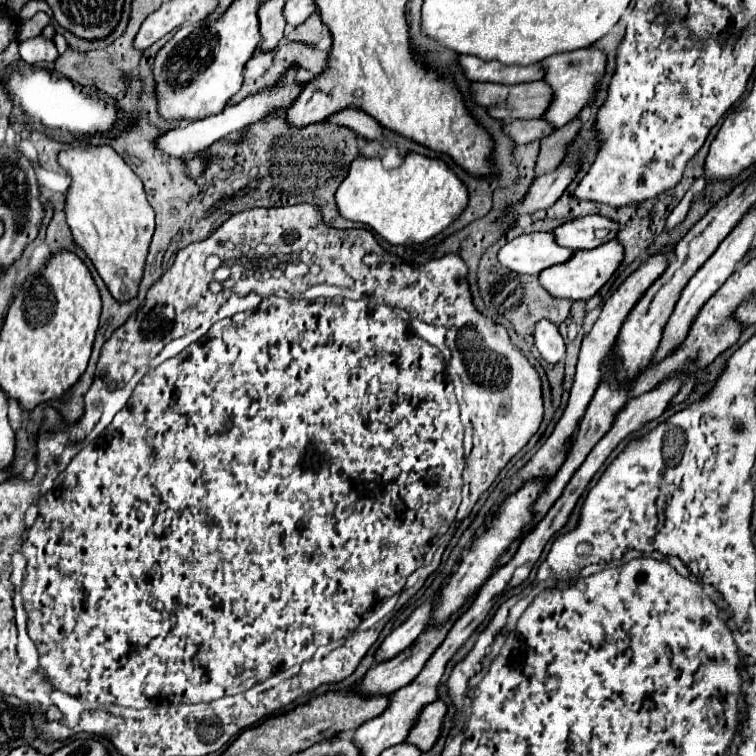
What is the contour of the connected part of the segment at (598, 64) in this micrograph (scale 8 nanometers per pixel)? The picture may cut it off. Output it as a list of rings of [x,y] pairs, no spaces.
[[[591,46],[587,50],[575,50],[575,52],[559,54],[559,56],[549,56],[547,60],[543,60],[541,66],[545,70],[545,80],[547,80],[547,84],[551,84],[553,92],[555,92],[553,102],[551,102],[551,106],[543,118],[547,122],[555,124],[557,128],[561,128],[567,122],[571,122],[573,118],[577,118],[577,114],[591,100],[595,100],[597,84],[603,80],[603,74],[605,74],[605,64],[607,64],[607,56],[597,46]]]

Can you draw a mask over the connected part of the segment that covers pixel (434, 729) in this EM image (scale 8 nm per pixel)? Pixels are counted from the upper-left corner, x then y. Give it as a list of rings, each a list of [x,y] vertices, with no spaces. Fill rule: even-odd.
[[[437,700],[433,704],[429,704],[427,708],[423,708],[417,724],[411,728],[407,742],[415,744],[421,752],[431,750],[433,744],[437,742],[439,734],[441,734],[445,714],[447,714],[447,706],[445,706],[443,700]]]

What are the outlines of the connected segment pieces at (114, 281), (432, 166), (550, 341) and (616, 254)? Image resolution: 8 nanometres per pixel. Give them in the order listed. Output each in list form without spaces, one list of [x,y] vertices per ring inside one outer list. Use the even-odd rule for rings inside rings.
[[[87,146],[87,148],[65,150],[59,154],[59,164],[73,178],[67,192],[65,212],[67,212],[67,224],[71,228],[75,246],[87,254],[87,258],[91,260],[99,276],[103,278],[105,286],[109,288],[111,296],[117,302],[129,302],[139,292],[139,284],[143,278],[145,260],[147,260],[147,252],[149,252],[149,244],[151,244],[153,228],[155,228],[153,208],[149,206],[145,198],[141,180],[111,146]]]
[[[407,154],[399,168],[383,168],[379,158],[357,158],[341,182],[337,206],[343,218],[367,224],[391,244],[421,244],[443,232],[467,206],[467,188],[443,160]]]
[[[541,320],[535,326],[535,346],[541,354],[541,358],[549,364],[557,364],[565,356],[565,344],[555,324],[549,320]]]
[[[611,240],[607,244],[601,244],[593,250],[579,250],[571,260],[565,264],[551,266],[539,274],[539,282],[551,296],[555,298],[567,298],[567,300],[587,300],[595,296],[607,282],[609,278],[617,272],[617,268],[623,262],[623,246],[617,240]]]

